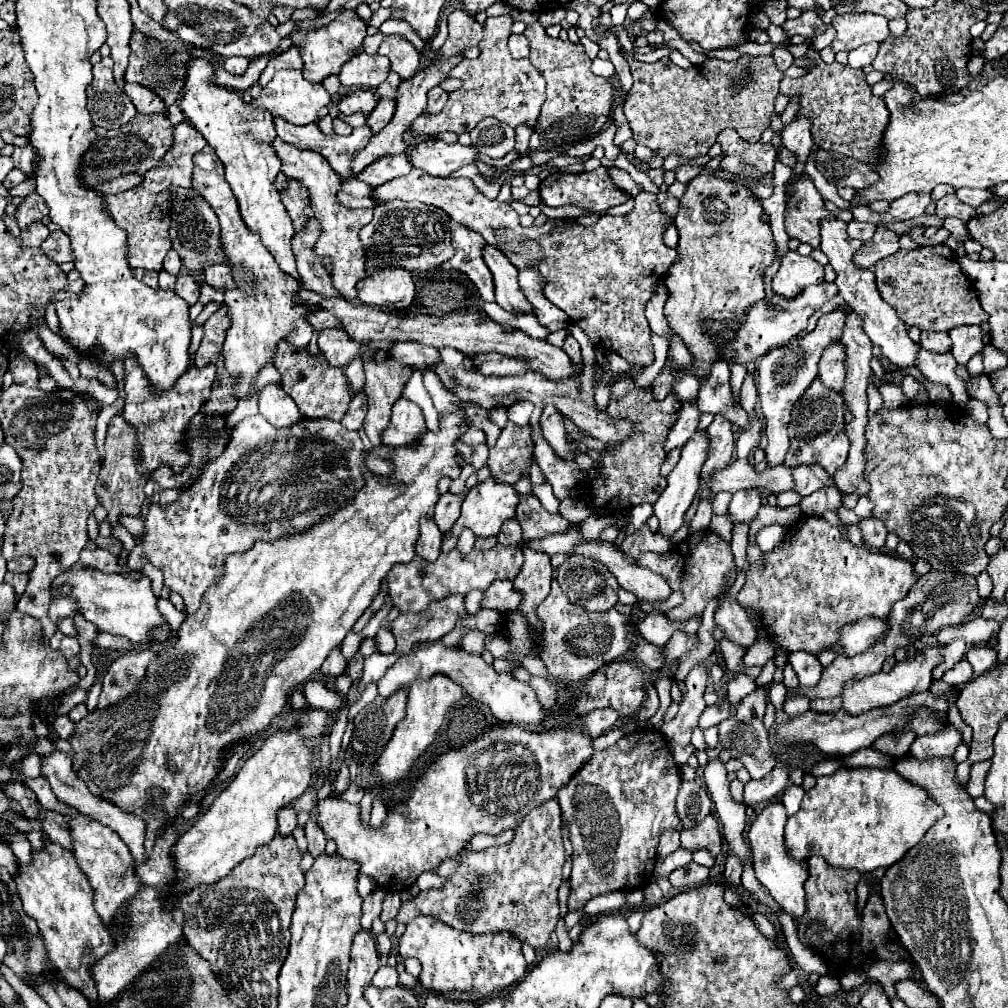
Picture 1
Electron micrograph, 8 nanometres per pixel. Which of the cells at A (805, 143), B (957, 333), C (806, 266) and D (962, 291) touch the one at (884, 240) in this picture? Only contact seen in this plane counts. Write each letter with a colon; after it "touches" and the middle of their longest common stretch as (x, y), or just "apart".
A: apart
B: apart
C: apart
D: touches (885, 257)

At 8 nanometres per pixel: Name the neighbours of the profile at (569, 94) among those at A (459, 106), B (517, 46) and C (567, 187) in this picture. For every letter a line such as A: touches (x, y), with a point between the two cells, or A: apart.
A: touches (545, 87)
B: touches (528, 43)
C: apart

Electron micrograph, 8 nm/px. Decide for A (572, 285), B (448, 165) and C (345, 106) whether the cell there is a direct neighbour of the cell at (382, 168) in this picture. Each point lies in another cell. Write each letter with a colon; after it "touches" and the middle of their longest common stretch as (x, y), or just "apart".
A: touches (395, 178)
B: touches (409, 160)
C: apart

